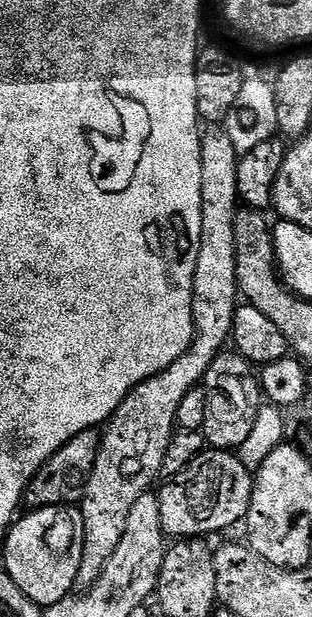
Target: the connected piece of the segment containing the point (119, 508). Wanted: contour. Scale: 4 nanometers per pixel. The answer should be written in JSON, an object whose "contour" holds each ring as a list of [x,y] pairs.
{"contour":[[[209,127],[201,134],[201,158],[203,159],[203,231],[199,243],[199,259],[195,267],[193,280],[193,343],[188,351],[175,359],[163,372],[154,377],[140,381],[123,399],[123,403],[113,412],[103,429],[99,441],[97,462],[85,485],[84,494],[79,502],[79,508],[85,524],[84,557],[77,576],[78,584],[92,585],[102,573],[107,559],[115,553],[119,541],[127,528],[131,507],[138,502],[139,497],[154,485],[153,480],[162,476],[163,458],[167,455],[167,447],[177,429],[177,412],[179,403],[183,401],[187,391],[200,386],[205,379],[205,372],[211,363],[221,356],[223,350],[230,344],[233,336],[233,320],[239,304],[239,292],[236,279],[236,243],[235,221],[239,210],[237,194],[237,166],[239,154],[235,151],[235,143],[231,143],[231,135],[223,127]]]}

